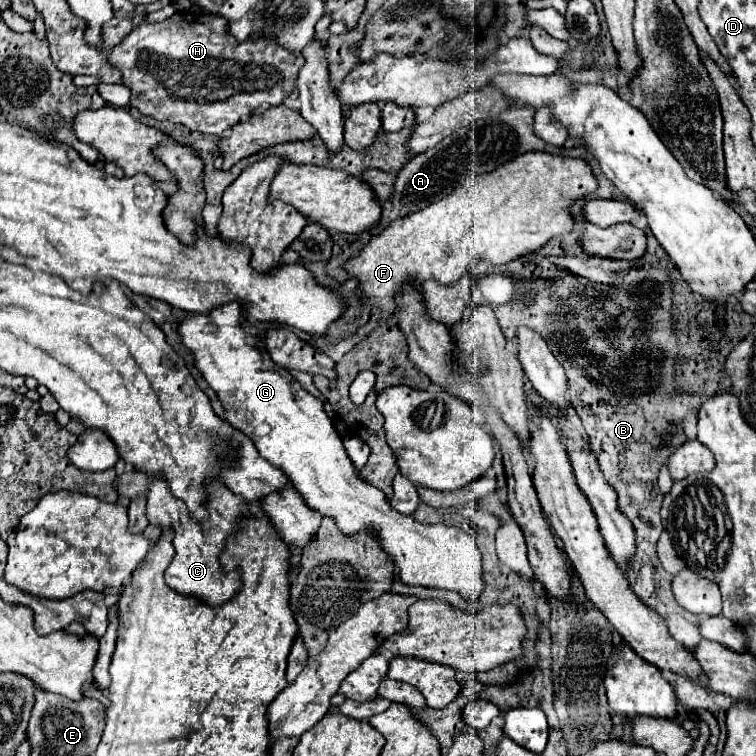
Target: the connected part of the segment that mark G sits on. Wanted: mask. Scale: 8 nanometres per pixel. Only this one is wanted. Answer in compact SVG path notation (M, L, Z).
M236 302L216 306L206 314L176 310L174 318L178 320L178 336L194 354L198 372L218 394L226 420L250 436L260 456L280 466L296 486L284 486L262 498L262 510L284 542L304 548L314 538L322 516L332 516L344 534L372 526L388 556L394 558L402 582L458 590L472 602L480 598L482 566L474 540L460 528L416 524L412 516L396 512L380 488L364 484L322 402L308 394L286 368L274 364L258 338L242 330Z

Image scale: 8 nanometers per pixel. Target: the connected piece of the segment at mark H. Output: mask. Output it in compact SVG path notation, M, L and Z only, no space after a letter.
M184 12L154 24L142 18L142 22L134 26L132 32L110 50L108 62L122 72L124 84L132 90L130 104L136 106L144 116L176 122L202 134L222 136L226 130L246 120L258 108L282 104L282 100L290 96L296 86L304 58L280 48L270 38L264 40L262 36L252 36L248 42L238 42L226 32L224 18L220 16Z

